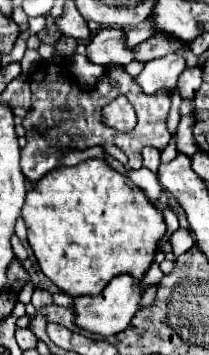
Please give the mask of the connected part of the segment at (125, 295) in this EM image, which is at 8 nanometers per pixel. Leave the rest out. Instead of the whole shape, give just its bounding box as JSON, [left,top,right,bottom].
[73,275,141,337]

